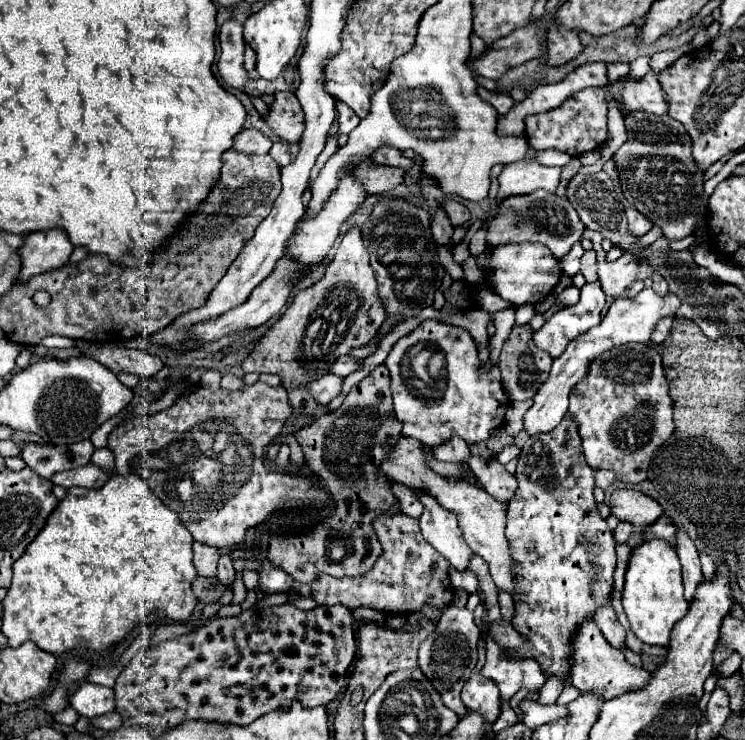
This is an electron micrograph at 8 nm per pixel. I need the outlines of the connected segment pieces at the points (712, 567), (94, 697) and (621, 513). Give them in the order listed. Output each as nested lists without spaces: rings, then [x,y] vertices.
[[[699,552],[702,572],[707,580],[711,580],[716,572],[716,564],[704,552]]]
[[[83,683],[77,693],[71,697],[69,705],[77,709],[79,715],[91,719],[97,715],[105,715],[115,709],[115,695],[113,689],[93,683]]]
[[[623,487],[623,489],[615,489],[611,495],[611,515],[639,529],[649,527],[661,513],[663,507],[641,491]]]

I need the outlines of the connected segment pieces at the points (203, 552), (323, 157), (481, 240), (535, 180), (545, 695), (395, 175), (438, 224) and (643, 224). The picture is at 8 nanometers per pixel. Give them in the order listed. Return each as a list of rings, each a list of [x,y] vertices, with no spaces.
[[[197,541],[193,543],[193,563],[201,577],[215,577],[217,561],[219,561],[219,551],[215,547],[209,547]]]
[[[333,135],[333,137],[327,141],[327,147],[323,149],[323,153],[317,157],[317,163],[315,163],[313,171],[311,171],[311,179],[309,179],[309,181],[313,181],[313,179],[319,175],[319,171],[321,171],[323,165],[325,165],[325,161],[327,161],[337,149],[339,149],[339,145],[337,145],[337,135]]]
[[[485,228],[478,230],[470,240],[469,251],[475,257],[487,251],[485,231]]]
[[[517,161],[517,163],[507,163],[497,177],[499,181],[499,191],[497,191],[497,201],[500,203],[507,199],[509,195],[525,195],[537,189],[545,191],[555,191],[559,185],[561,169],[559,167],[543,167],[537,161]]]
[[[548,677],[545,684],[538,692],[538,702],[544,705],[556,703],[564,688],[562,684],[564,684],[566,680],[567,678],[559,679],[558,677]]]
[[[369,161],[361,163],[357,167],[357,179],[367,187],[369,195],[381,195],[387,191],[393,191],[399,183],[403,183],[405,169],[401,167],[377,167]]]
[[[443,209],[435,211],[433,221],[431,221],[431,231],[433,231],[435,243],[449,245],[449,239],[451,239],[451,233],[453,233],[453,225],[449,223],[449,219],[447,219],[447,215],[445,215]]]
[[[629,207],[625,213],[627,213],[629,233],[641,237],[641,235],[645,235],[653,227],[653,223],[649,223],[649,219],[645,215],[641,215],[637,209]]]

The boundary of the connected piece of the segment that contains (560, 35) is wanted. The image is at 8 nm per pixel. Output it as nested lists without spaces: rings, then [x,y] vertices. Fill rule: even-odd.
[[[549,25],[549,53],[547,53],[547,65],[551,67],[563,67],[565,63],[579,57],[583,51],[583,45],[579,41],[577,31],[561,27],[561,25]]]

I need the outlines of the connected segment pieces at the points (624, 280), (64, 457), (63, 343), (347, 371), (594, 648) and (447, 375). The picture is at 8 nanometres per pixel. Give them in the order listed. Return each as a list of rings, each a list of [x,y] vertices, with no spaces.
[[[585,227],[583,238],[591,238],[593,249],[596,251],[598,261],[598,281],[601,283],[601,289],[609,297],[619,297],[623,291],[635,281],[635,273],[639,269],[639,261],[633,259],[631,255],[623,253],[617,261],[607,263],[605,253],[602,249],[603,235],[596,231],[591,231]]]
[[[79,441],[75,445],[35,445],[23,447],[23,461],[39,477],[51,479],[53,473],[87,465],[93,455],[91,441]]]
[[[52,335],[45,337],[45,339],[41,341],[41,345],[45,345],[45,347],[49,349],[63,349],[73,347],[75,345],[75,341],[73,339],[69,339],[69,337]]]
[[[343,355],[339,357],[333,367],[331,367],[331,373],[339,375],[339,377],[347,377],[355,371],[361,371],[363,369],[363,359],[357,359],[357,357],[351,357],[351,355]]]
[[[583,623],[577,637],[573,639],[573,657],[571,657],[571,685],[575,685],[581,693],[593,693],[597,697],[601,697],[603,701],[615,699],[617,695],[629,693],[629,691],[637,691],[641,687],[645,687],[645,683],[649,683],[651,673],[635,667],[631,663],[627,663],[625,655],[611,647],[601,631],[597,631],[597,625],[593,623]]]
[[[429,319],[423,321],[413,333],[399,339],[389,357],[387,357],[387,369],[391,373],[391,391],[393,391],[393,403],[395,403],[395,417],[403,423],[403,435],[419,439],[427,447],[437,447],[447,443],[453,435],[467,441],[467,445],[487,441],[491,431],[497,427],[503,427],[505,423],[505,411],[509,407],[509,397],[503,391],[501,385],[501,373],[497,367],[499,359],[493,363],[491,369],[481,375],[479,369],[483,363],[479,361],[477,347],[469,331],[453,325],[445,325],[441,321]]]

